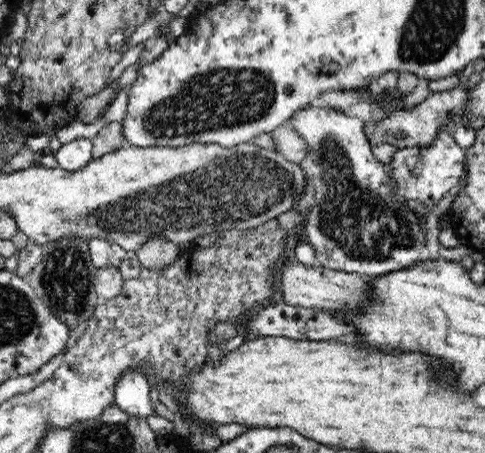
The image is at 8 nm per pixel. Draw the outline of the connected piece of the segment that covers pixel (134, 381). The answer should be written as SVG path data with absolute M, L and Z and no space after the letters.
M128 372L116 386L115 404L119 409L140 418L155 412L155 387L146 373Z

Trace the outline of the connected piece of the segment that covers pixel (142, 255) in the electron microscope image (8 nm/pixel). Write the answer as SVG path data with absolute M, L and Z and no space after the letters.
M154 238L140 246L135 254L141 267L162 271L176 262L180 252L179 246L166 239Z

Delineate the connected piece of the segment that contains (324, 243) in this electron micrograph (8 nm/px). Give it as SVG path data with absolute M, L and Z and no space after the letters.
M318 107L296 110L292 124L298 134L308 142L310 154L301 162L301 169L311 180L317 203L307 214L306 239L314 248L316 264L323 269L355 273L369 278L412 267L426 257L426 232L424 219L409 211L390 188L390 166L380 163L372 155L372 144L365 137L365 123L357 117L350 117L340 110Z

